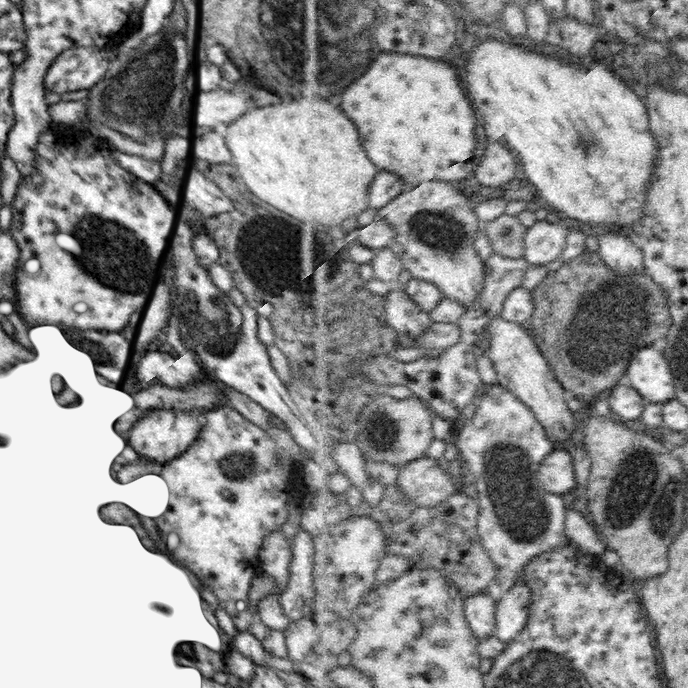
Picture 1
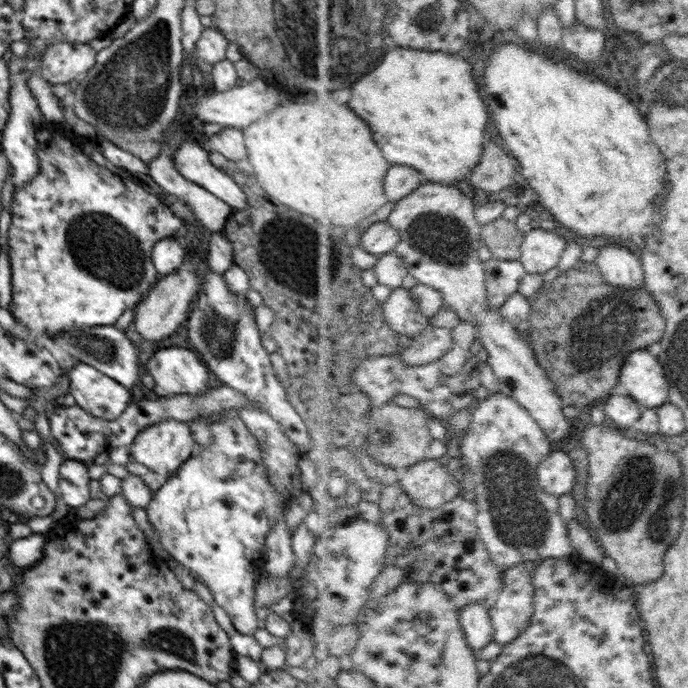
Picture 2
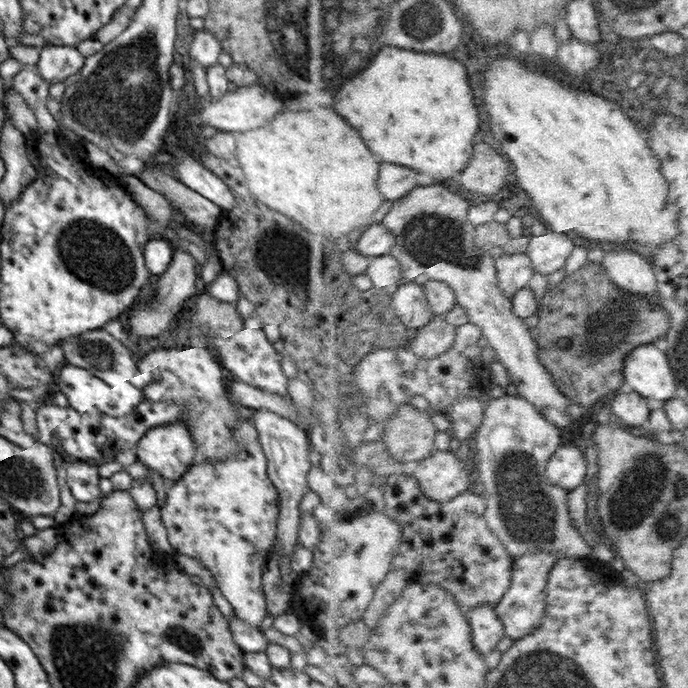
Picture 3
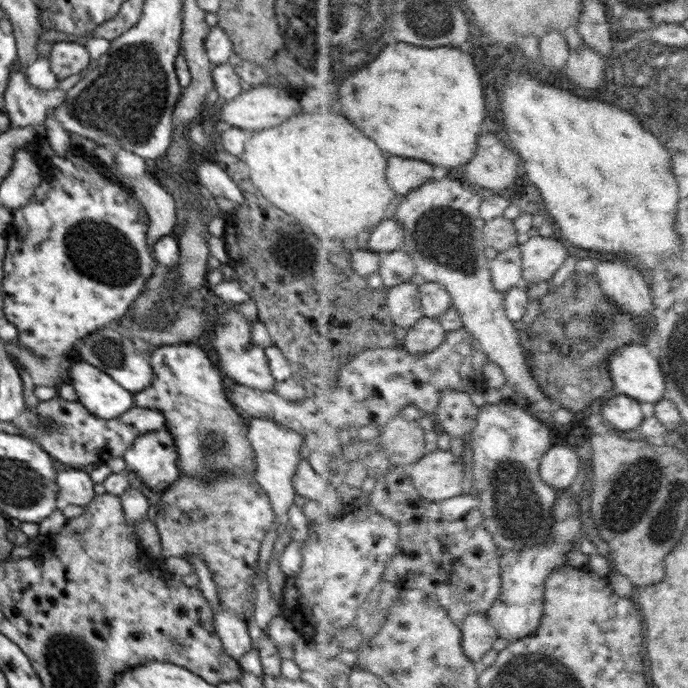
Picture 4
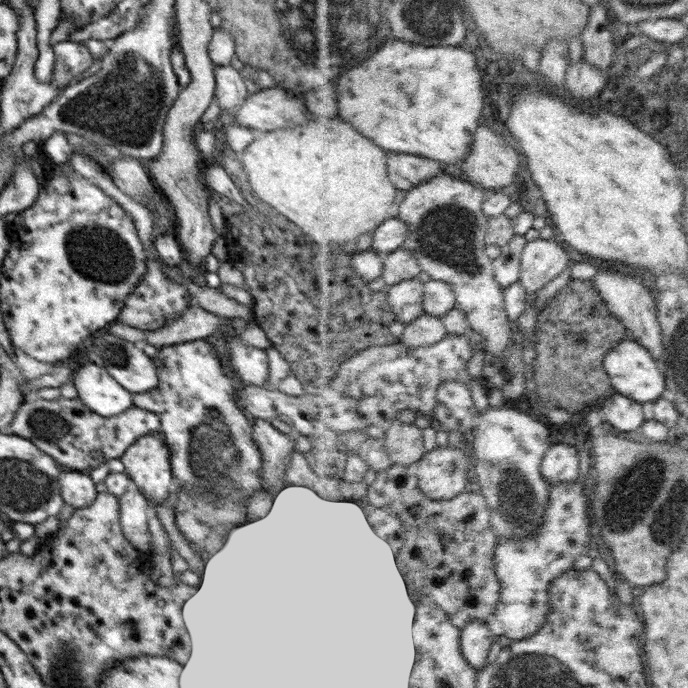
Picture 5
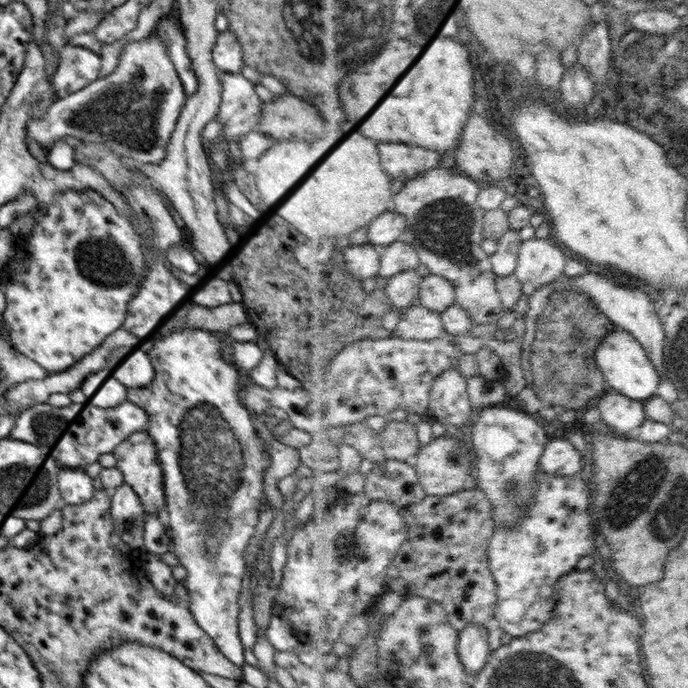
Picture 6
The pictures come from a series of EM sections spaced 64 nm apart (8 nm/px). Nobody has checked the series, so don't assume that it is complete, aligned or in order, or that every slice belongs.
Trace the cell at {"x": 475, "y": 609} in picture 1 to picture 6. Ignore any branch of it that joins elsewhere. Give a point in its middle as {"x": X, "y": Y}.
{"x": 474, "y": 644}

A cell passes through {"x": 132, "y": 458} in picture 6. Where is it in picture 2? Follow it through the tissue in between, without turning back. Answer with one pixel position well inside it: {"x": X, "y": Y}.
{"x": 166, "y": 446}

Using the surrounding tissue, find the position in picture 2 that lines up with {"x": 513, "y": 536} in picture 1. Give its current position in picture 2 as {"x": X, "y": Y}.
{"x": 510, "y": 541}

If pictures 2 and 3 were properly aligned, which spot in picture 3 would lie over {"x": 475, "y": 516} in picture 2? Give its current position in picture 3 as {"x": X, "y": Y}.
{"x": 483, "y": 513}

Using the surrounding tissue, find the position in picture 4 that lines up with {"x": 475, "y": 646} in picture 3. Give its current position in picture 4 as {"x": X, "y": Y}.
{"x": 467, "y": 649}

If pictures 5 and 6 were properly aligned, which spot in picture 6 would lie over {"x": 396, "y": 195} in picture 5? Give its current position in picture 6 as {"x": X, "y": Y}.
{"x": 389, "y": 189}

